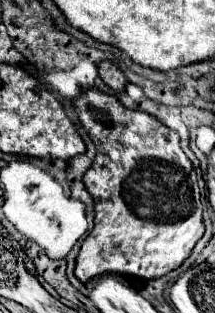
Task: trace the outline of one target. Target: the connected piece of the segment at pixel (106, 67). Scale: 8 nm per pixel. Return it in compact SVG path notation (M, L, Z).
M102 61L98 65L98 71L100 71L100 79L114 91L124 91L124 87L128 85L126 75L112 61Z

